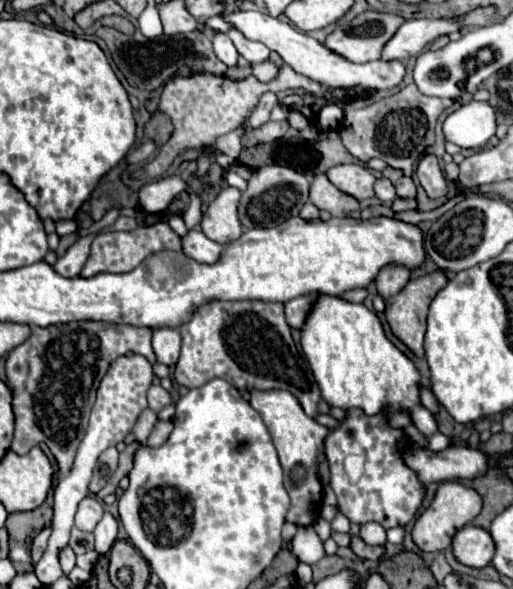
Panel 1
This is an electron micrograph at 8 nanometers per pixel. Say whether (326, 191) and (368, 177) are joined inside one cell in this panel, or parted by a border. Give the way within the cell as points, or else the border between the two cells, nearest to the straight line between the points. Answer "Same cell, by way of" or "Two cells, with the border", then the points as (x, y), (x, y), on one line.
Two cells, with the border (326, 173), (328, 180), (338, 190), (354, 196), (354, 198), (363, 203)

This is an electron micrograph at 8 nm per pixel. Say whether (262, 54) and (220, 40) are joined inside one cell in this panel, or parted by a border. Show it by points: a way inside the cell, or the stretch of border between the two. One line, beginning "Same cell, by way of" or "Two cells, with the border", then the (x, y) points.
Two cells, with the border (227, 33), (234, 46), (236, 46), (236, 50), (240, 53), (241, 59)

